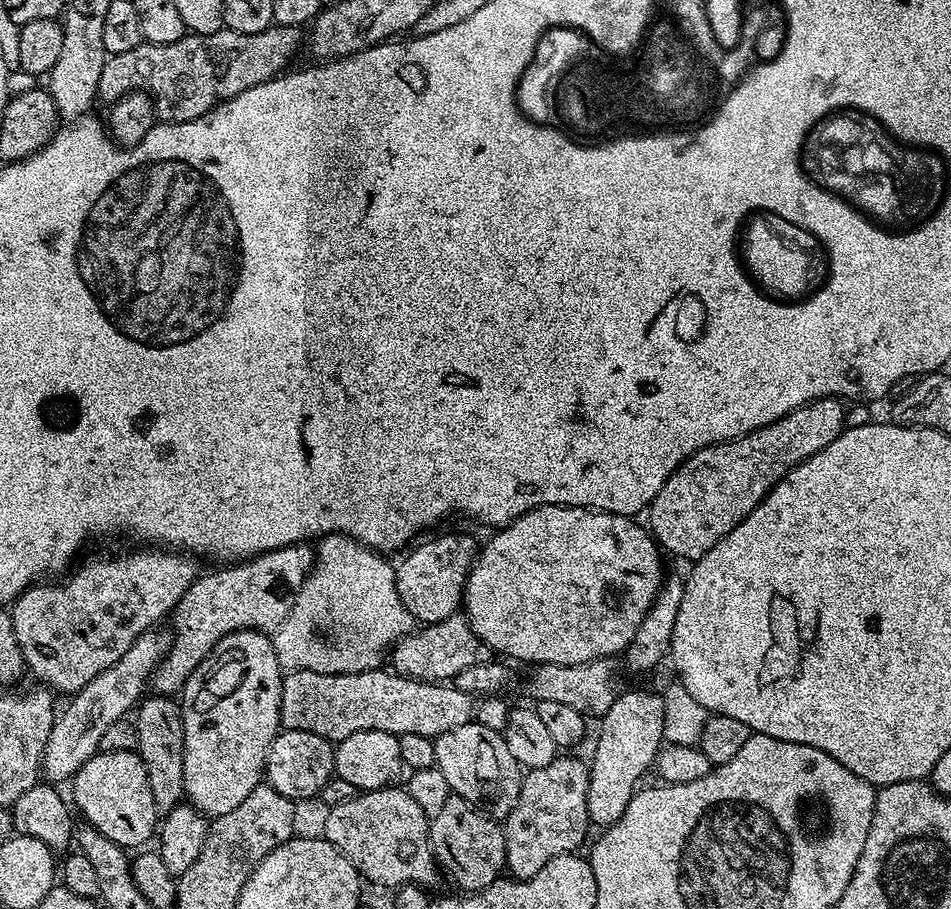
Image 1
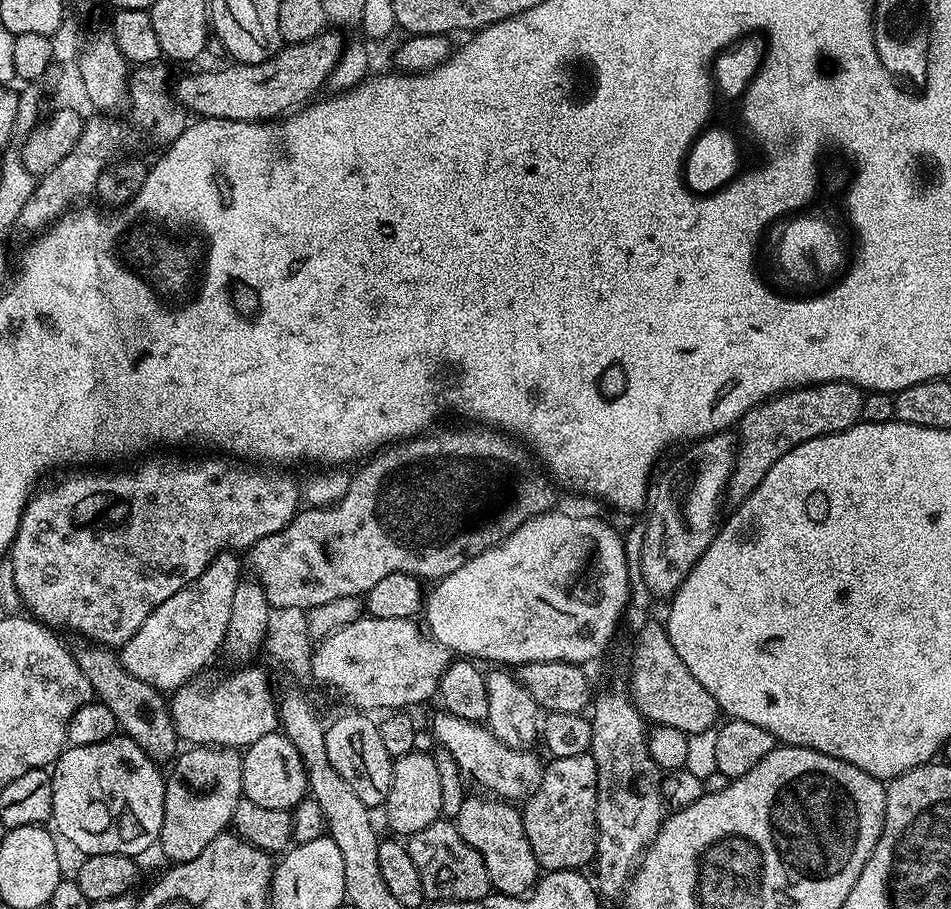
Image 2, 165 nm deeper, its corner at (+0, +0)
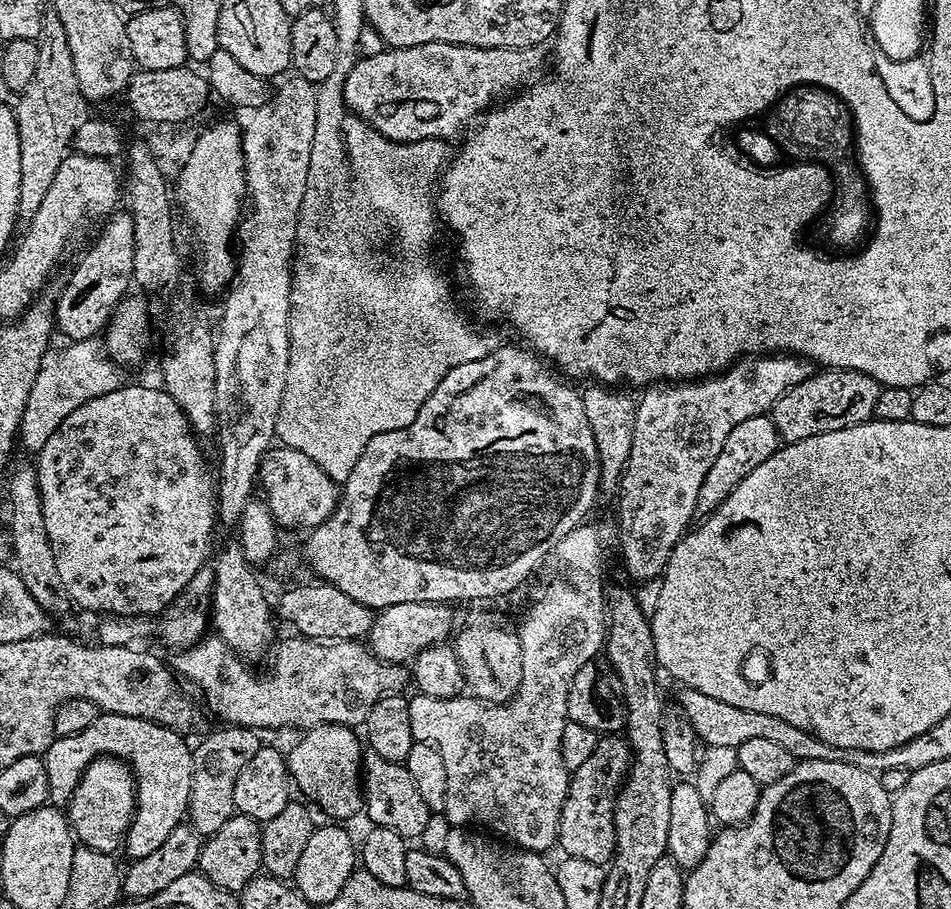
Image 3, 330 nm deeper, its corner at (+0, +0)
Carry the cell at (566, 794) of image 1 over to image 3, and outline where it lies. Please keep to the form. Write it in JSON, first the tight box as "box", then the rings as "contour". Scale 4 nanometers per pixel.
{"box":[557,734,632,866],"contour":[[[620,734],[601,735],[598,746],[594,746],[594,754],[590,759],[582,762],[578,770],[570,773],[566,802],[562,802],[562,814],[557,828],[558,848],[564,851],[565,857],[582,858],[586,862],[594,862],[601,866],[607,865],[616,850],[616,831],[614,830],[614,810],[616,809],[616,795],[620,793],[620,786],[624,777],[628,775],[628,765],[632,763],[632,750],[628,741]]]}

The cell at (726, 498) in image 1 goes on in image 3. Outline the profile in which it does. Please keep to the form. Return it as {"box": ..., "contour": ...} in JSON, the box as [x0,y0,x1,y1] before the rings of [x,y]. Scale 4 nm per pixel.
{"box":[771,368,881,444],"contour":[[[849,368],[816,370],[810,378],[790,386],[774,402],[771,410],[781,441],[793,444],[802,438],[814,438],[814,434],[826,434],[830,430],[842,430],[846,426],[858,426],[873,419],[881,385],[870,374],[862,374]]]}

